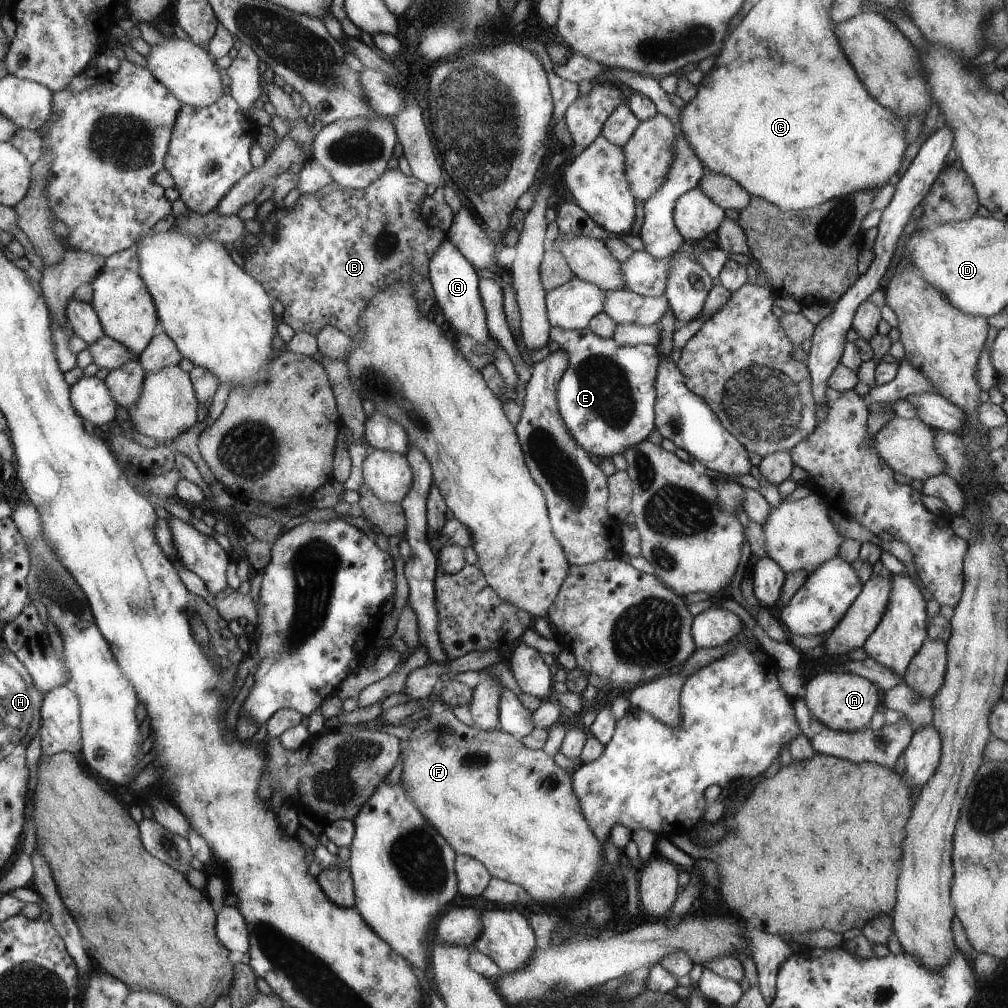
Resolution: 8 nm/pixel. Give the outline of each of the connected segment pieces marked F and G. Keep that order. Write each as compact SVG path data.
M450 707L436 709L416 722L418 722L418 726L410 734L410 738L400 740L402 742L400 757L403 758L400 784L409 793L410 800L413 800L414 804L417 804L417 807L421 809L426 820L429 820L430 824L433 824L434 828L437 828L438 832L449 841L455 853L468 855L479 860L486 866L491 878L506 880L522 886L534 899L534 902L544 904L547 907L564 908L566 906L568 908L568 904L571 904L570 898L576 898L576 896L579 898L584 890L588 890L588 888L592 890L592 886L596 886L600 882L600 872L602 872L600 868L602 868L602 858L604 858L602 852L604 852L604 848L602 848L598 837L594 836L589 821L584 818L585 813L582 812L581 803L573 789L571 770L556 766L554 757L550 756L549 753L545 753L544 749L534 750L526 748L525 743L520 738L512 736L510 733L499 731L499 729L494 729L493 731L481 730L462 723L452 713Z
M446 240L438 248L437 254L433 256L430 270L433 291L436 293L436 304L442 310L445 324L454 331L454 340L458 341L458 348L462 356L465 356L466 360L469 360L470 364L473 364L474 368L477 369L484 368L488 364L494 364L495 351L500 349L500 344L488 332L488 326L486 326L486 308L482 304L482 298L480 298L480 277L476 274L475 268L462 256L462 252L454 244L450 244L450 241Z

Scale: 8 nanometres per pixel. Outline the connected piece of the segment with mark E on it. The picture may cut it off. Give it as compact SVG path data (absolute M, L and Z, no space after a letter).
M589 327L585 330L551 328L551 338L558 340L560 347L569 353L569 368L566 368L558 382L556 402L570 436L575 438L586 452L600 459L624 454L629 448L644 443L657 423L656 380L661 360L656 347L650 344L618 345L613 338L602 338L594 334Z

